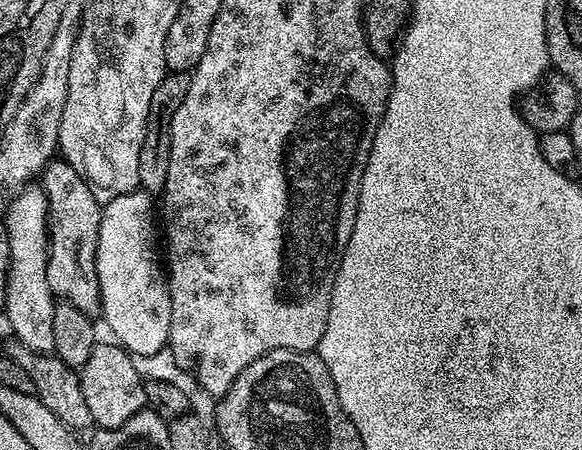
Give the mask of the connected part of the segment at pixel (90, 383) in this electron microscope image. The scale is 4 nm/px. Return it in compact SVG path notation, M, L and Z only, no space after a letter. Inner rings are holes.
M99 342L95 350L91 350L91 358L79 370L83 386L83 402L91 409L91 418L97 428L118 428L123 426L136 412L146 407L145 380L136 372L126 352L116 342Z

